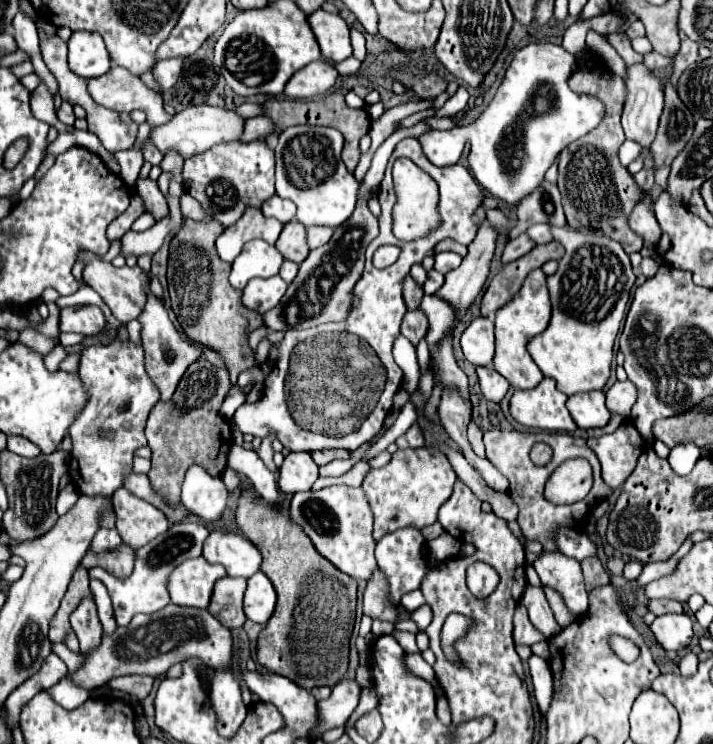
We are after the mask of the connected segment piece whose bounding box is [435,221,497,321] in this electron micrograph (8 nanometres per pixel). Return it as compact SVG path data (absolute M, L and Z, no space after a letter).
M485 221L481 229L477 231L477 237L469 245L469 253L463 257L463 263L459 269L453 269L445 275L443 287L435 293L443 301L447 301L453 311L457 313L457 321L465 317L467 309L475 301L475 297L481 293L487 275L489 275L489 263L495 251L495 239L497 233Z

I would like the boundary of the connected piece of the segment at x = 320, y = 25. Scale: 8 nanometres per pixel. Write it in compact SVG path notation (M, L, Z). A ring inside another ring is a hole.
M323 9L309 15L309 25L317 37L321 53L331 61L343 61L351 55L349 27L341 15L331 15Z

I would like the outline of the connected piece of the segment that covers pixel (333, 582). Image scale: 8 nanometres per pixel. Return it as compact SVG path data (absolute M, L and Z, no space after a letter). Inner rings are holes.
M253 485L241 489L241 497L237 503L237 525L249 541L257 545L263 555L261 571L271 579L277 591L277 607L261 631L257 641L257 661L303 689L313 689L319 685L333 687L341 681L349 663L349 639L355 625L355 599L357 599L357 581L343 571L339 571L331 561L317 553L315 545L305 537L303 529L291 521L287 503L267 503L257 495Z

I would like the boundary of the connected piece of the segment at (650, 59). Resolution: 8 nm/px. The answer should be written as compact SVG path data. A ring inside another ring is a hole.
M655 51L645 53L643 61L645 61L645 65L649 65L649 69L663 69L663 67L668 67L672 64L671 59L667 59L667 57L663 57L663 55L655 53Z

